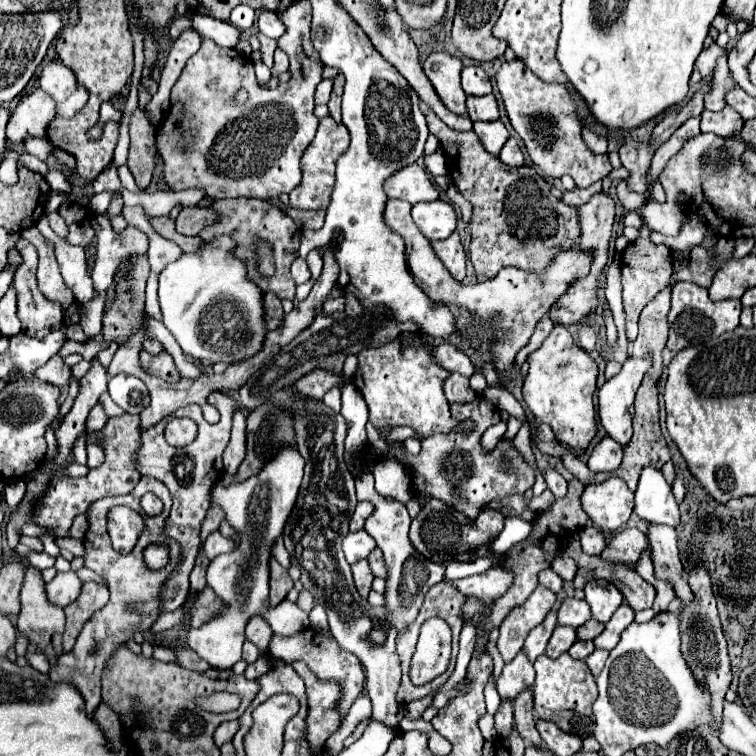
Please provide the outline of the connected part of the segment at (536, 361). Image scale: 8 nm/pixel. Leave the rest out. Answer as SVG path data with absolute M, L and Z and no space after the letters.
M554 326L546 340L540 344L540 348L536 348L528 356L528 364L530 370L522 386L526 408L552 428L560 444L570 446L580 456L596 434L592 402L598 378L596 362L572 340L572 334L566 328Z

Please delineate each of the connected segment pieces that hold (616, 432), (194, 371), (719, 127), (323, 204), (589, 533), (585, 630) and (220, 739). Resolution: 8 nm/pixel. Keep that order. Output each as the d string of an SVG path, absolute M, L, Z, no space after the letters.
M628 358L622 370L604 382L598 390L598 416L600 424L622 446L632 438L632 416L630 406L634 404L636 390L642 382L642 376L650 368L650 358L636 360Z
M178 354L178 356L172 356L172 358L174 358L174 364L176 364L178 372L182 374L182 378L194 378L194 380L196 380L196 378L200 378L200 376L202 376L200 368L198 368L196 364L188 362L184 354Z
M728 106L720 112L704 110L700 120L702 120L702 132L714 132L724 138L738 134L742 128L742 118L738 116L738 112L734 112L734 108Z
M326 116L320 120L316 138L310 142L310 146L304 150L302 156L302 182L290 192L290 206L292 208L328 208L332 184L336 182L336 160L340 154L346 152L350 144L350 134L342 122L332 120L332 116Z
M586 526L580 530L580 542L582 542L582 550L586 554L600 554L606 544L602 532L594 526Z
M590 618L586 624L582 624L576 630L576 634L578 634L578 640L594 640L594 636L598 636L602 630L604 630L604 624L600 624L598 620Z
M234 720L234 722L222 722L216 728L216 732L214 732L214 744L220 748L222 744L230 742L232 736L236 734L236 730L238 730L238 720Z

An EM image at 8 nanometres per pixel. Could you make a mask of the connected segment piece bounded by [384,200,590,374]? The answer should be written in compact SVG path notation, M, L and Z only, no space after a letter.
M388 200L384 208L384 220L386 220L386 226L390 226L390 230L400 234L406 242L408 266L414 276L414 282L424 290L424 294L430 300L446 306L460 306L470 314L474 312L482 320L484 328L494 328L494 340L490 342L492 364L498 374L510 370L518 350L528 344L536 322L548 312L548 308L560 298L560 294L564 294L564 288L568 288L576 278L582 278L588 274L590 254L580 250L560 252L542 276L524 272L518 268L502 268L500 274L488 282L462 284L462 282L456 282L452 274L444 268L444 264L438 260L438 256L434 256L430 242L422 236L422 232L412 220L410 208L412 206L404 200Z

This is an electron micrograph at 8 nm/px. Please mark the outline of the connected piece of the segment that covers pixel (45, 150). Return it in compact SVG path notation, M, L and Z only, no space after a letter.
M28 138L28 140L24 140L24 148L26 148L30 154L34 154L34 156L38 156L40 160L46 162L46 158L48 158L48 154L50 154L50 150L52 150L52 144L50 144L48 140L44 140L44 138Z

